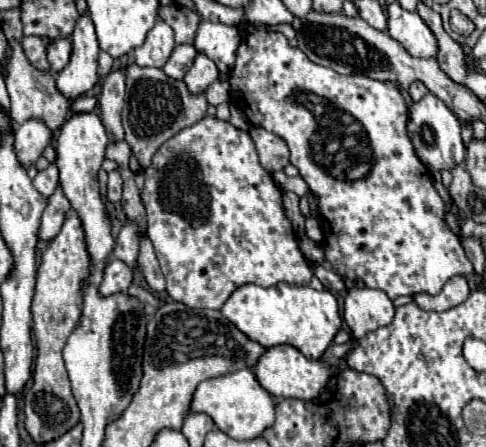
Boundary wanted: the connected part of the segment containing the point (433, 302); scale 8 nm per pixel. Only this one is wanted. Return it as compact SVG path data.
M456 275L452 277L444 289L434 297L434 299L424 299L424 293L418 293L414 295L414 303L420 307L420 309L430 309L430 311L446 311L446 309L452 309L456 305L460 305L462 301L466 301L470 295L470 287L466 283L464 277Z

